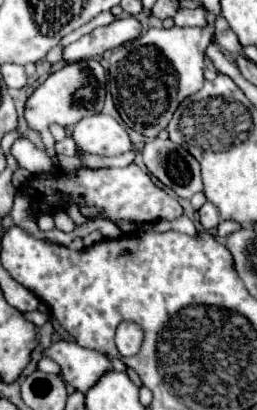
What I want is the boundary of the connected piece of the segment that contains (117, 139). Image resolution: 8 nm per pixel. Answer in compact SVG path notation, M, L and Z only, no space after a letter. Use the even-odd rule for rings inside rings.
M104 113L84 117L72 129L72 137L80 151L98 155L122 155L132 149L126 129L114 117Z

